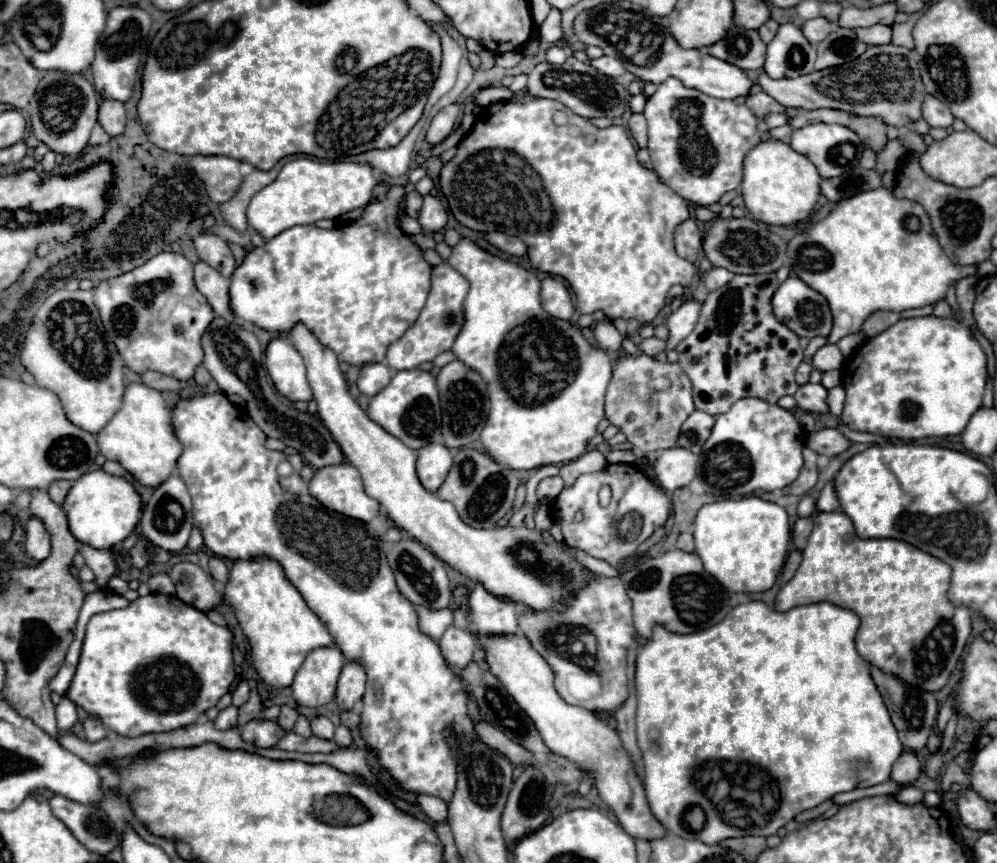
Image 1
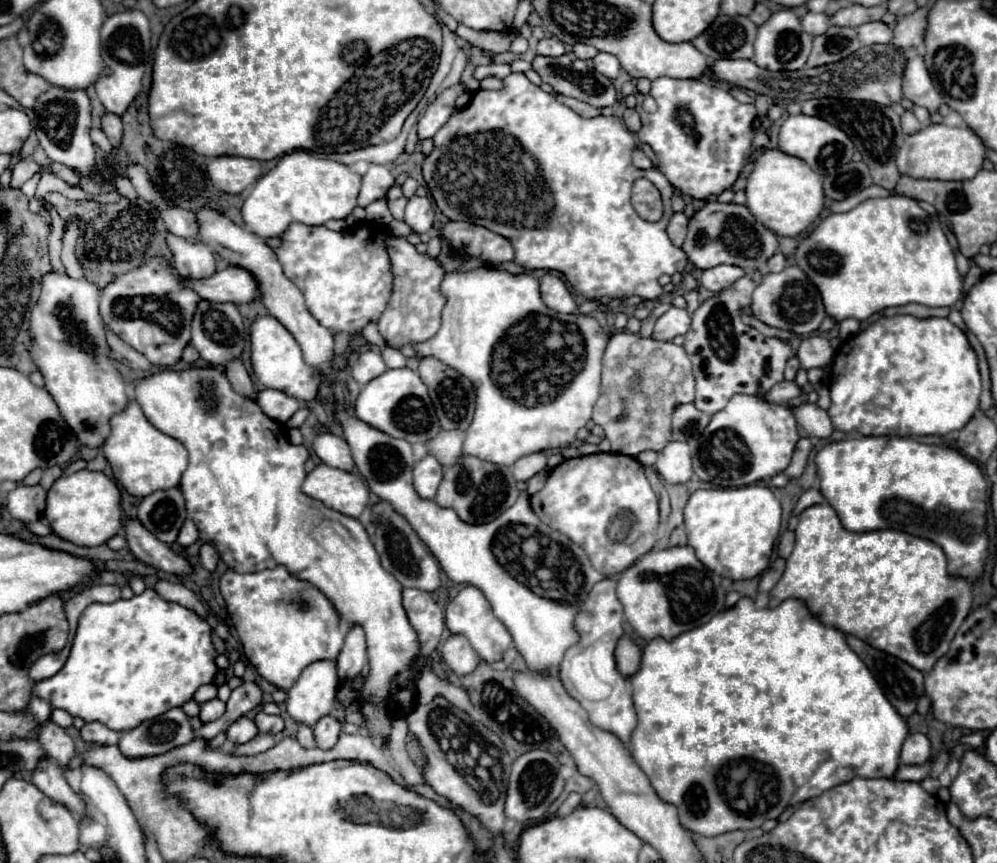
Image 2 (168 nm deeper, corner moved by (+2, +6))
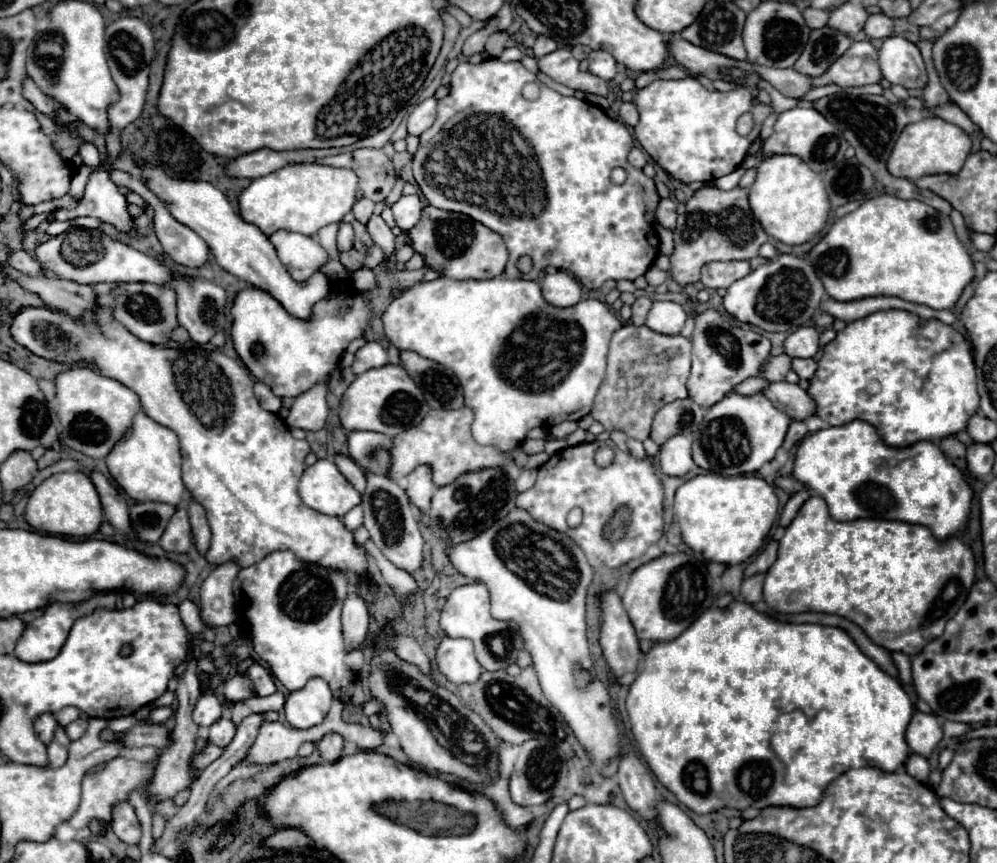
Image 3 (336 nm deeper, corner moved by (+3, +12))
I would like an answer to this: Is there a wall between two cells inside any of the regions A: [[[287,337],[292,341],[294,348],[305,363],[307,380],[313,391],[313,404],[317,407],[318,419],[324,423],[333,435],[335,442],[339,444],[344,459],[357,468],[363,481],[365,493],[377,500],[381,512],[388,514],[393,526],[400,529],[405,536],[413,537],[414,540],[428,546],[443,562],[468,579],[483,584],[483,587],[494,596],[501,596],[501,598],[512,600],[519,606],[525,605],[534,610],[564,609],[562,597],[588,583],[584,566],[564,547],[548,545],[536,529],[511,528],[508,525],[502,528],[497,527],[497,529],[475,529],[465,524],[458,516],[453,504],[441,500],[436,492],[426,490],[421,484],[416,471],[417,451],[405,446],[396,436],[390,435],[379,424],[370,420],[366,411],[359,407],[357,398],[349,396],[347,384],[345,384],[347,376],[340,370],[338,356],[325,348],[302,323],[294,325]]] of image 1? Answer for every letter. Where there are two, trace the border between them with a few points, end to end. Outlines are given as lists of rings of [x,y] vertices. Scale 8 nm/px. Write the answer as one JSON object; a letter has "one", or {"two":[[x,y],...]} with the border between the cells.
{"A":"one"}

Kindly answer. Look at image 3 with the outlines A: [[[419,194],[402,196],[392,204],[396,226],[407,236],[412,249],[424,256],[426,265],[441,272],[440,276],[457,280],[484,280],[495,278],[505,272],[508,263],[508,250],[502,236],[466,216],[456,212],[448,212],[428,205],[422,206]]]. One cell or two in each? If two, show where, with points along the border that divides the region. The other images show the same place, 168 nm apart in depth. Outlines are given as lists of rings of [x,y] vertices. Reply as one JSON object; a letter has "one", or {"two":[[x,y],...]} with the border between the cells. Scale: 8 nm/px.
{"A":{"two":[[424,207],[421,210],[418,221],[406,232]]}}

